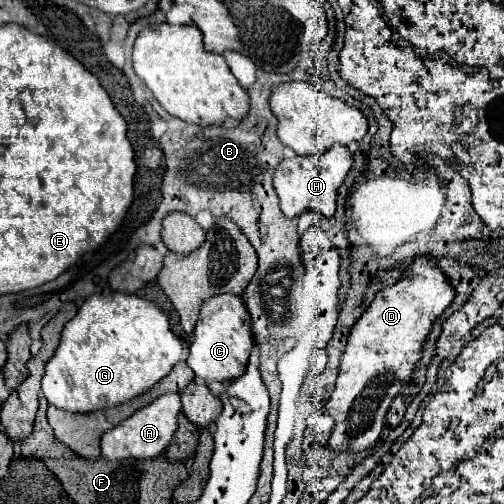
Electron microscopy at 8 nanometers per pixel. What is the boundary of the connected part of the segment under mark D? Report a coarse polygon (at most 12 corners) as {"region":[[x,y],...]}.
{"region":[[415,258],[351,330],[331,450],[377,442],[455,290]]}

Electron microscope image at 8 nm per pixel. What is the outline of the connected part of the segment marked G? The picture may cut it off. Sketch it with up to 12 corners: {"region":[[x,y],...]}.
{"region":[[93,294],[45,366],[51,406],[149,392],[181,358],[153,302]]}

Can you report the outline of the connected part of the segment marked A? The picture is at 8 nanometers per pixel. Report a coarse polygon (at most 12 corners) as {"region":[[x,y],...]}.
{"region":[[161,396],[101,440],[105,460],[153,460],[181,412]]}

